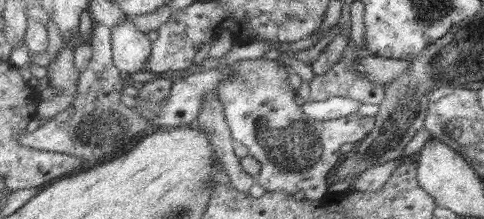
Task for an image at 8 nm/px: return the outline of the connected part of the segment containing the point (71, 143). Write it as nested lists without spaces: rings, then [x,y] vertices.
[[[97,23],[91,31],[91,39],[87,42],[92,49],[91,60],[85,70],[79,73],[77,91],[69,108],[49,121],[40,123],[35,131],[17,134],[17,143],[21,147],[70,154],[82,158],[89,165],[115,158],[104,154],[121,154],[133,148],[133,144],[148,128],[148,123],[138,112],[119,103],[123,81],[119,75],[120,70],[112,62],[110,29]]]

